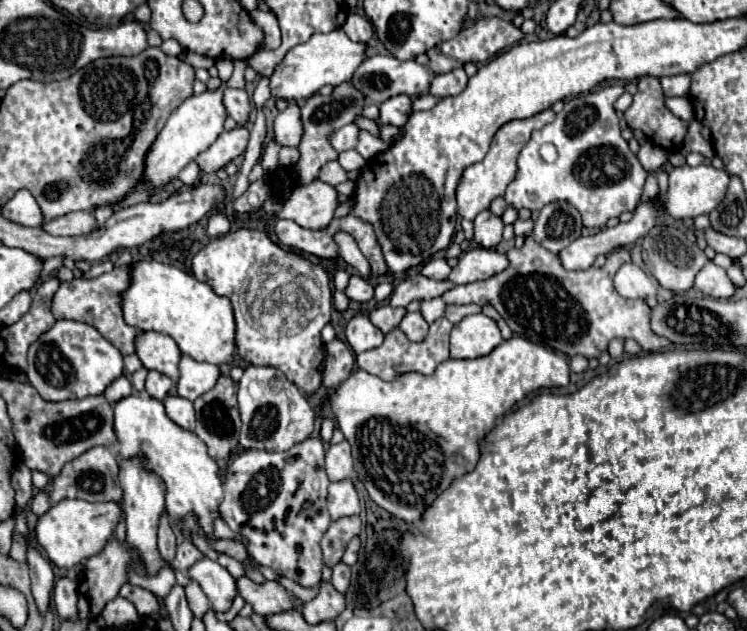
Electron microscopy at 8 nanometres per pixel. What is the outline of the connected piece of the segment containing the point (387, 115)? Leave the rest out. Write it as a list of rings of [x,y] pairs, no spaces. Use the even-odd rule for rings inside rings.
[[[397,95],[393,99],[387,99],[381,105],[381,123],[383,125],[395,125],[395,127],[403,127],[411,115],[411,97],[407,95]]]

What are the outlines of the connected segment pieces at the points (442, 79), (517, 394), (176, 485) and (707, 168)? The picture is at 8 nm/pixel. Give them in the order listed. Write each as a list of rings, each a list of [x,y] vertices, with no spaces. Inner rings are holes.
[[[459,67],[459,69],[451,69],[447,73],[435,75],[429,91],[437,97],[449,97],[449,95],[459,95],[465,87],[467,87],[467,75]]]
[[[511,337],[509,341],[501,343],[499,347],[495,347],[495,349],[493,349],[489,355],[485,355],[485,357],[477,357],[477,359],[447,359],[447,361],[443,361],[443,363],[437,367],[437,371],[435,371],[433,375],[403,373],[403,375],[395,377],[393,381],[383,381],[383,379],[379,379],[379,377],[375,377],[375,375],[371,375],[371,373],[359,369],[359,371],[355,371],[355,373],[351,373],[349,379],[343,381],[343,383],[329,395],[329,405],[331,405],[333,413],[335,413],[335,421],[337,421],[339,429],[343,431],[345,439],[349,441],[349,445],[351,445],[351,449],[353,449],[355,471],[357,471],[359,479],[363,481],[363,485],[365,485],[369,497],[371,497],[379,507],[383,507],[385,511],[389,511],[391,515],[395,515],[397,519],[401,519],[401,521],[405,521],[405,523],[419,523],[419,521],[421,521],[421,515],[423,515],[423,511],[425,511],[423,507],[431,505],[431,501],[433,501],[439,493],[443,493],[445,489],[449,489],[449,485],[451,485],[457,477],[463,477],[465,473],[469,473],[469,471],[475,469],[475,465],[477,465],[477,461],[479,461],[479,455],[481,455],[481,451],[479,451],[479,441],[495,427],[495,423],[497,423],[499,419],[503,419],[503,415],[505,415],[507,411],[513,409],[515,403],[519,403],[523,397],[527,397],[533,389],[537,391],[537,389],[543,389],[543,387],[547,387],[547,389],[551,389],[551,387],[565,387],[568,383],[569,364],[563,353],[559,351],[555,353],[550,347],[547,348],[538,343],[531,343],[531,341],[523,339],[523,337]],[[429,427],[433,427],[433,431],[445,431],[445,435],[435,435]],[[441,463],[445,463],[443,479],[441,479]],[[437,479],[441,479],[441,485],[439,485],[439,487],[437,487]]]
[[[129,395],[125,399],[121,399],[119,403],[113,405],[113,413],[115,413],[115,431],[117,431],[117,439],[119,439],[119,445],[121,445],[121,457],[129,459],[133,455],[139,455],[139,453],[145,453],[147,455],[147,467],[153,469],[167,485],[167,505],[165,505],[165,511],[167,515],[179,523],[181,519],[185,519],[187,515],[195,515],[203,535],[197,535],[197,533],[189,533],[189,541],[209,559],[217,559],[219,553],[215,549],[211,549],[211,541],[215,541],[217,537],[213,535],[213,521],[219,517],[219,503],[223,501],[223,483],[221,483],[221,477],[219,477],[219,465],[215,463],[215,459],[207,453],[207,445],[191,431],[185,431],[181,429],[177,423],[173,423],[167,415],[165,415],[165,407],[161,401],[153,399],[153,397],[147,397],[147,395]]]
[[[713,165],[675,167],[669,171],[669,193],[665,199],[667,211],[677,219],[693,219],[699,215],[709,215],[725,197],[727,185],[729,185],[729,173],[725,169],[715,169]]]

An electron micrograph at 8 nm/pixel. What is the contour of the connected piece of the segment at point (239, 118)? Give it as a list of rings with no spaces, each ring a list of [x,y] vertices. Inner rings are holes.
[[[227,87],[223,91],[223,105],[227,109],[227,113],[237,121],[237,123],[245,123],[249,119],[249,97],[243,89],[231,89]]]

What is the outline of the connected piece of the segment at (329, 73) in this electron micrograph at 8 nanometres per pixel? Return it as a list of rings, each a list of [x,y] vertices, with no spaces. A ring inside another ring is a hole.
[[[343,29],[331,31],[327,35],[311,35],[309,41],[289,49],[283,61],[275,67],[273,75],[269,77],[271,95],[277,99],[301,101],[315,95],[323,85],[337,85],[349,81],[357,67],[365,61],[365,51],[367,47],[363,43],[353,43],[343,33]]]

